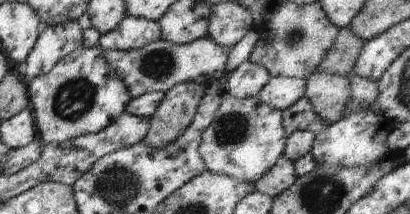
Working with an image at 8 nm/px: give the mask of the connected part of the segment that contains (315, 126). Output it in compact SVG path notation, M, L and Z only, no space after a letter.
M305 96L282 110L282 120L286 137L301 130L309 130L318 134L330 125L312 110L311 102Z

